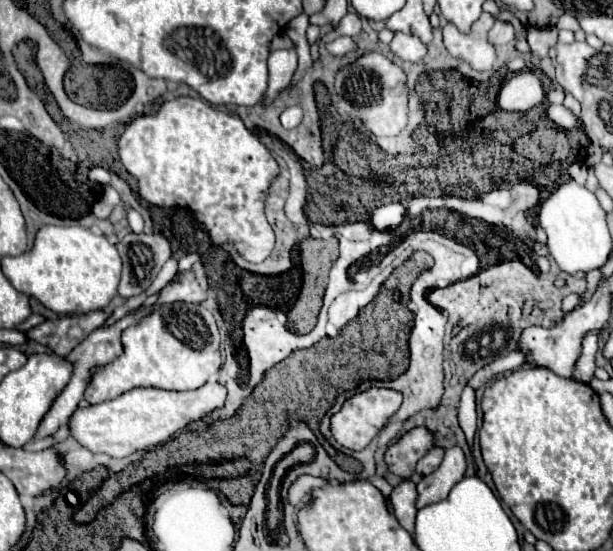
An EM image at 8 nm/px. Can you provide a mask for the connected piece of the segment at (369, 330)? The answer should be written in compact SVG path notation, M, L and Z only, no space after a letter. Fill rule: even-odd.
M417 251L413 253L399 269L393 271L393 275L383 283L379 295L359 311L357 319L353 319L339 335L329 343L329 347L323 349L303 349L291 353L285 361L281 361L275 369L267 371L263 383L255 387L249 401L241 407L241 411L229 419L229 421L217 421L213 427L197 433L183 433L163 447L149 451L141 461L129 465L119 475L109 475L107 481L101 485L99 491L93 493L93 497L75 513L77 523L91 523L101 507L109 505L119 497L121 491L129 489L131 485L153 477L161 473L167 467L173 465L185 465L185 463L219 463L219 461L231 461L245 457L251 461L251 471L245 477L237 479L217 479L219 492L229 499L233 505L249 505L251 493L255 493L255 485L259 483L259 469L263 467L265 457L269 451L277 445L277 441L287 433L289 421L297 419L305 425L309 425L313 431L319 431L321 417L333 407L335 397L343 391L357 389L367 379L379 379L379 381L391 381L407 371L409 365L409 333L411 325L415 321L415 315L409 311L409 289L411 281L423 273L423 269L429 269L433 265L433 257ZM365 337L373 337L373 351L369 357L369 349L363 349Z

